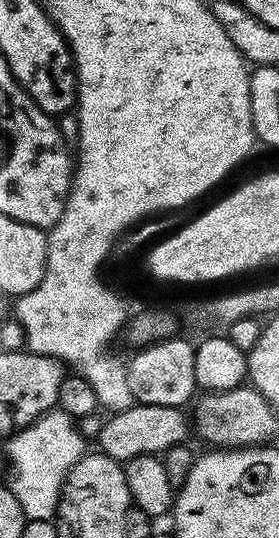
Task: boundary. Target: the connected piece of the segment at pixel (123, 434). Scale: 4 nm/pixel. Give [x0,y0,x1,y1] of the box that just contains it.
[98,403,190,462]

